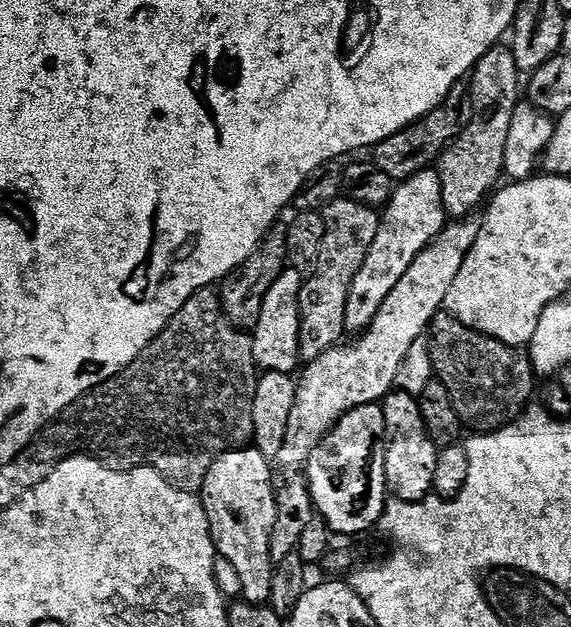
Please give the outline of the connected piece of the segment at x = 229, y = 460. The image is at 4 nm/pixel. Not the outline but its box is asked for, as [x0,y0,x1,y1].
[198,446,278,605]

